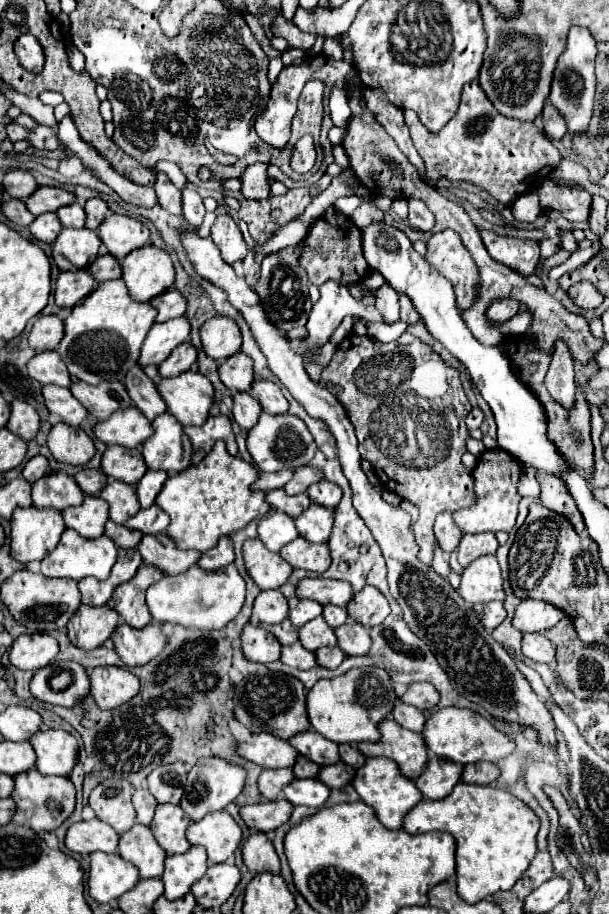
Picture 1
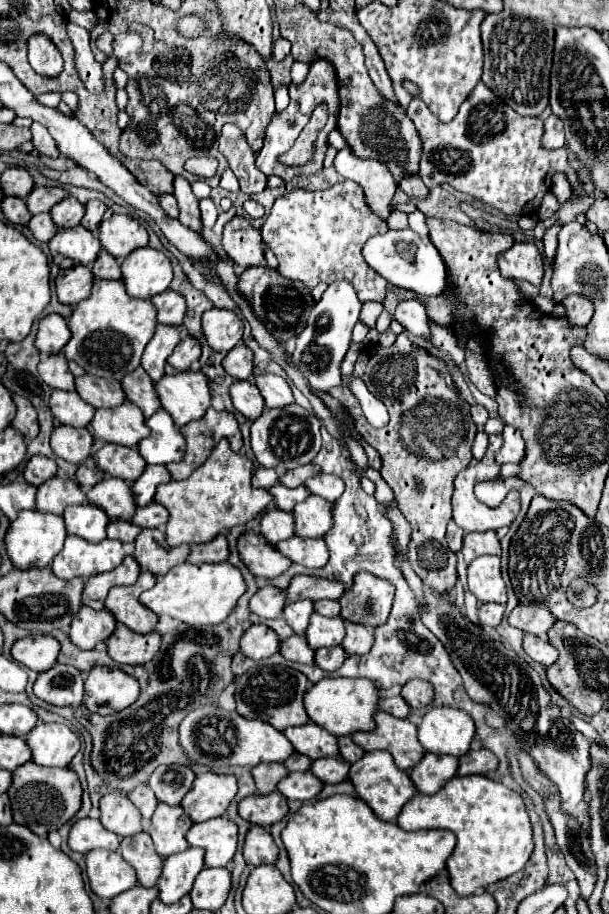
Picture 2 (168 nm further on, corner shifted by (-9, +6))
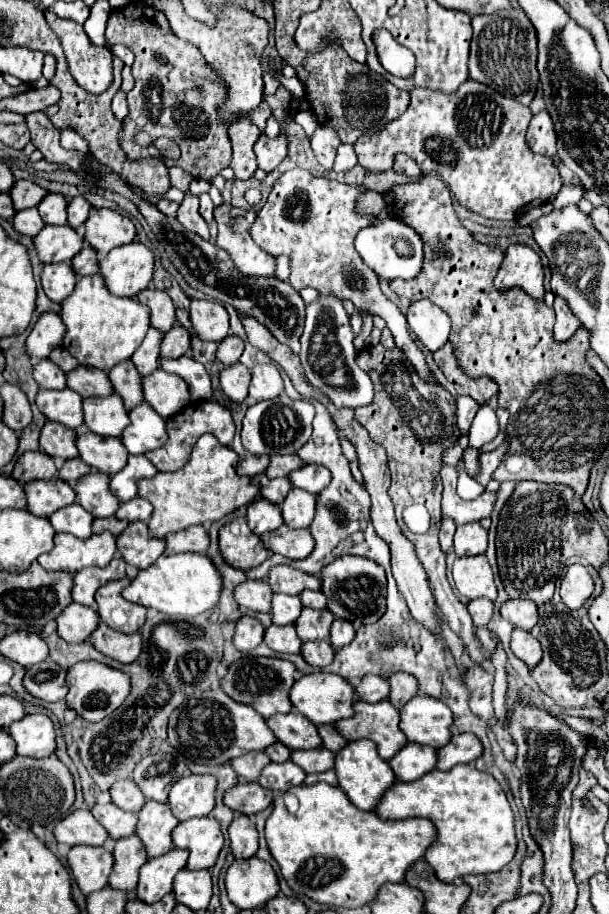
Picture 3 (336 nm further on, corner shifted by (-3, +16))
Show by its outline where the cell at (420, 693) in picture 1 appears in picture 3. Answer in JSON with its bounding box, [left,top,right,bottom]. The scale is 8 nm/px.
[389,672,417,710]

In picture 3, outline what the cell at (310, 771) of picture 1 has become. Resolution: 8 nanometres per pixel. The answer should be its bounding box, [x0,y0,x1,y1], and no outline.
[265,742,291,762]

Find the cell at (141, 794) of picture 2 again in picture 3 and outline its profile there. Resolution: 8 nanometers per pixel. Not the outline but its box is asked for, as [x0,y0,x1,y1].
[109,780,145,814]

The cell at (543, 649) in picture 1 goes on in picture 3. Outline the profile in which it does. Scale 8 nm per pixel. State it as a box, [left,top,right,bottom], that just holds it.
[511,628,541,668]

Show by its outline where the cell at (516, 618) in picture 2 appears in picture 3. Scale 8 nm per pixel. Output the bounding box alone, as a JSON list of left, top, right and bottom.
[501,598,539,630]

